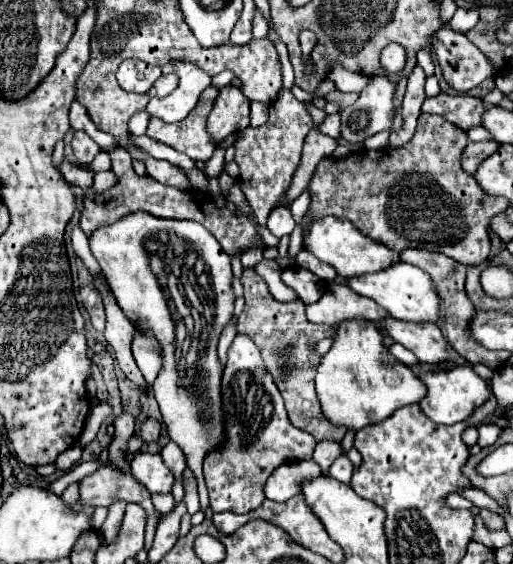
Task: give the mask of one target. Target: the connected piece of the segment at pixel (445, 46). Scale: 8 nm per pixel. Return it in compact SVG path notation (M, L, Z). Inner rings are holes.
M441 28L431 36L431 44L445 82L459 92L479 86L493 74L489 60L467 40L465 34Z

